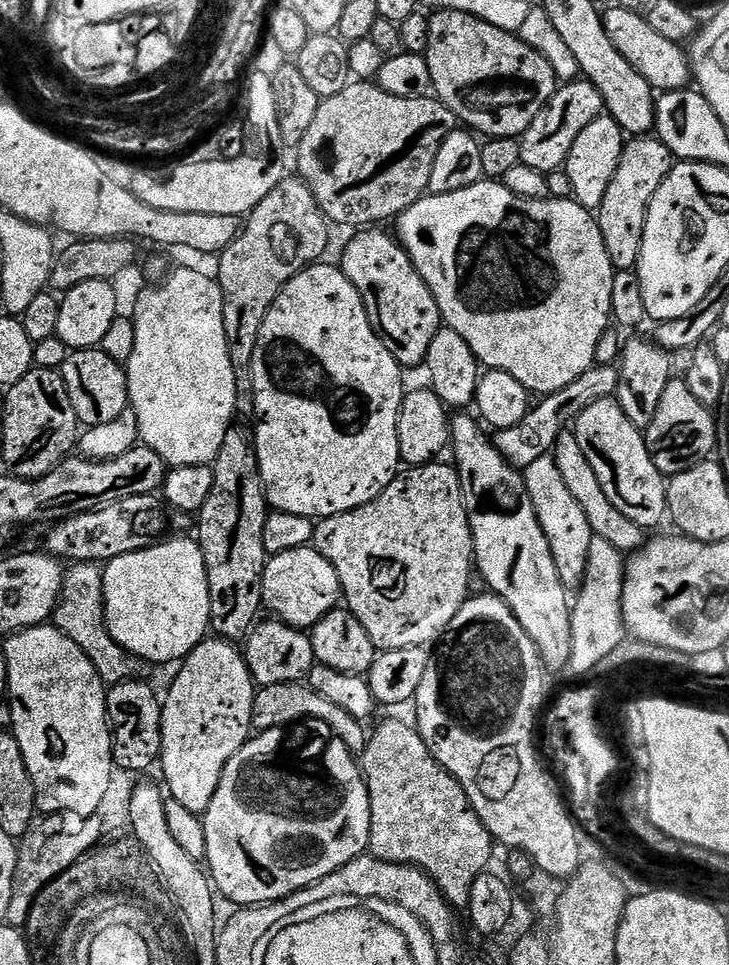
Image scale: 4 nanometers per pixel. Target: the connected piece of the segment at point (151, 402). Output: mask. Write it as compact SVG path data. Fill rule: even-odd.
M180 268L172 277L169 275L161 288L148 288L136 300L136 313L131 313L134 322L134 354L130 354L126 371L128 374L128 398L130 411L136 415L140 440L143 447L154 450L172 468L194 466L195 464L211 465L216 459L218 450L222 450L222 438L236 415L236 391L234 390L234 366L230 366L230 350L226 342L226 326L222 326L222 290L215 279L204 272L195 272L192 268Z

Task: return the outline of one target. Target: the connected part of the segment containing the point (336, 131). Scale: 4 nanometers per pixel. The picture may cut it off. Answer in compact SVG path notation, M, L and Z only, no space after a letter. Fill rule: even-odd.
M353 82L342 90L342 94L321 99L314 123L310 130L306 130L300 147L294 152L296 168L300 171L297 173L333 225L345 224L351 230L380 226L385 223L383 220L395 221L428 192L430 170L438 155L438 146L442 146L457 128L456 116L435 95L398 98L386 94L379 83Z

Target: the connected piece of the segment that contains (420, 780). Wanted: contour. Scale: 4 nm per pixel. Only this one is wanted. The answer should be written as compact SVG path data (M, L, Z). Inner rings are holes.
M384 720L376 729L371 729L368 736L368 745L362 753L362 771L364 781L370 794L370 838L368 839L368 852L378 860L385 860L391 864L411 864L413 868L421 868L432 883L440 891L441 896L448 901L449 905L456 910L467 909L468 899L470 898L470 886L474 886L474 878L478 878L489 867L492 860L492 847L494 841L492 835L486 830L486 826L478 818L478 814L473 810L472 803L468 800L468 795L462 790L462 786L448 771L440 765L430 754L426 742L422 742L420 732L411 723L404 720Z

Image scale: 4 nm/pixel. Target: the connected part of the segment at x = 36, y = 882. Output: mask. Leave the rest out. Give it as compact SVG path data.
M99 815L81 819L79 824L80 828L74 829L73 832L56 832L53 836L43 836L37 830L32 830L19 841L10 910L6 921L7 927L23 929L28 923L30 906L37 894L51 880L57 880L70 866L74 866L74 862L78 862L78 858L82 858L91 848L95 848L97 844L101 843L106 831Z

